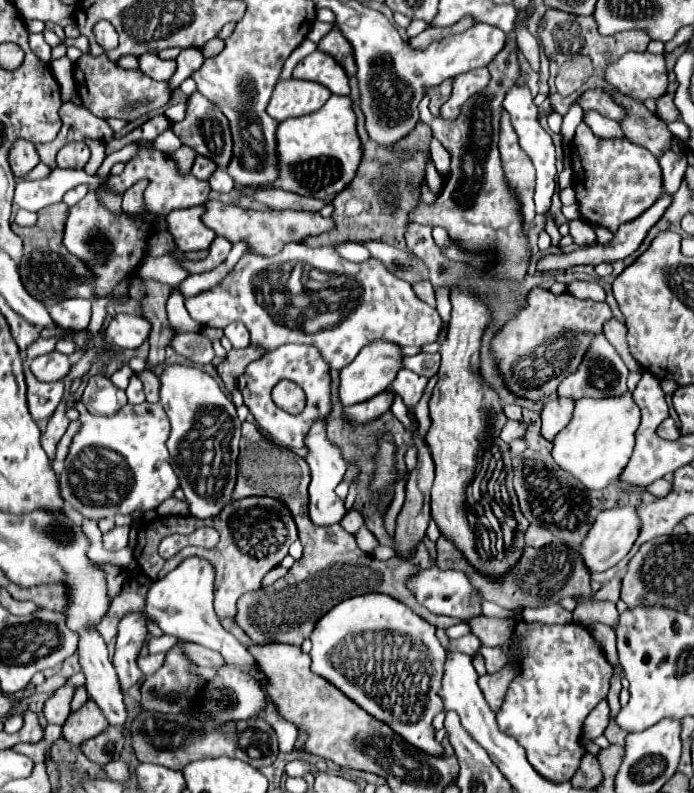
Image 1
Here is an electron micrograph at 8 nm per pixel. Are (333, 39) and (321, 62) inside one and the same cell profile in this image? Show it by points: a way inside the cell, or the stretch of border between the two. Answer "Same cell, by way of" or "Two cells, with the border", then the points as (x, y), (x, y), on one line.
Two cells, with the border (318, 50), (331, 55), (343, 67), (345, 73), (350, 78)

